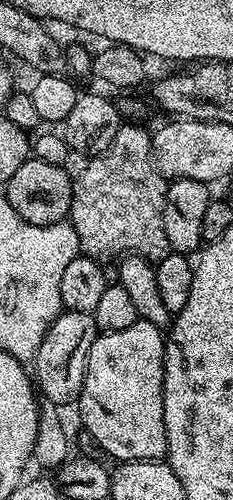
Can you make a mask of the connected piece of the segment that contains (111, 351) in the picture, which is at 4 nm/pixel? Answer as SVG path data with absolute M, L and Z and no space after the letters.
M137 321L130 329L97 334L90 345L84 384L80 390L80 419L92 439L116 461L146 463L167 456L164 420L164 344L161 328Z

